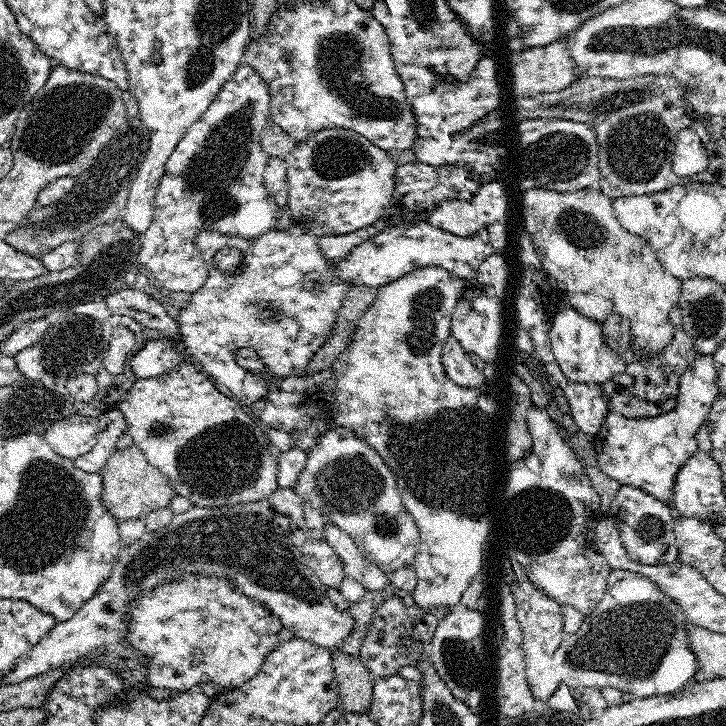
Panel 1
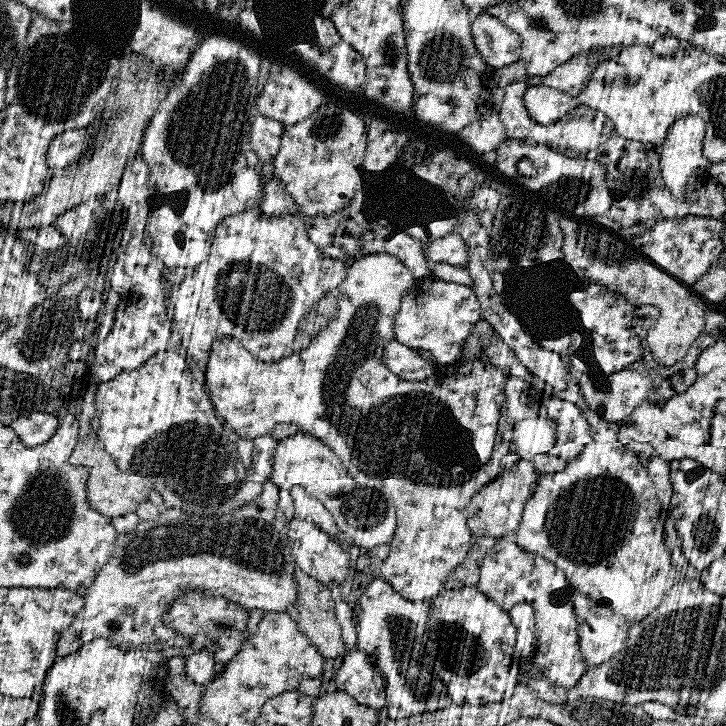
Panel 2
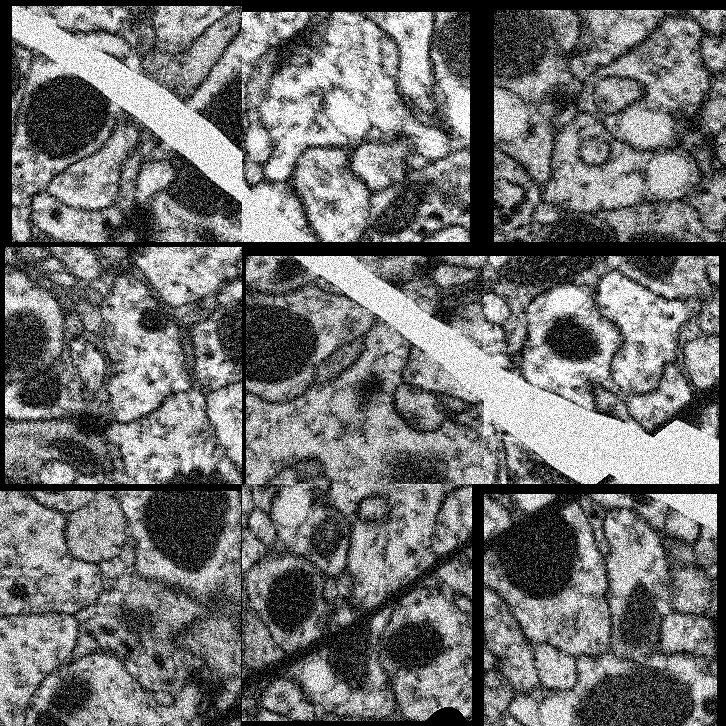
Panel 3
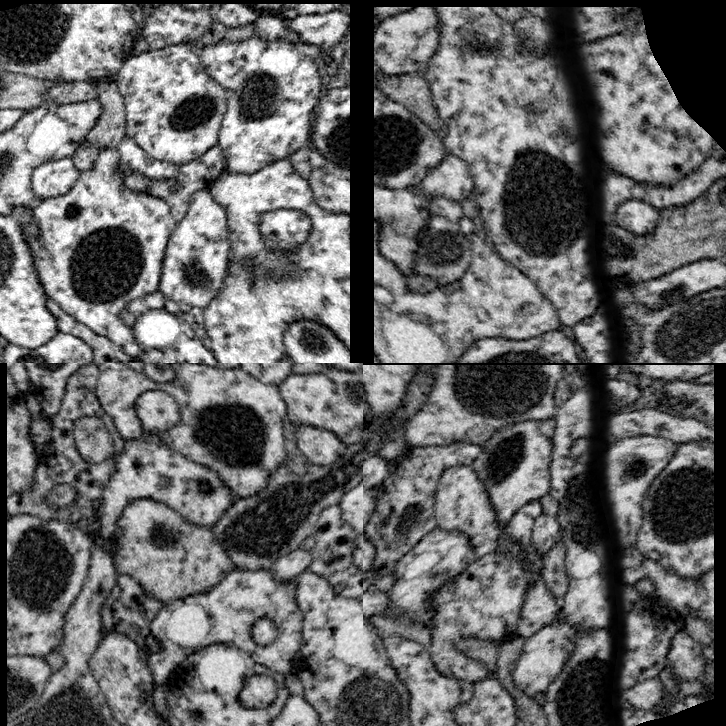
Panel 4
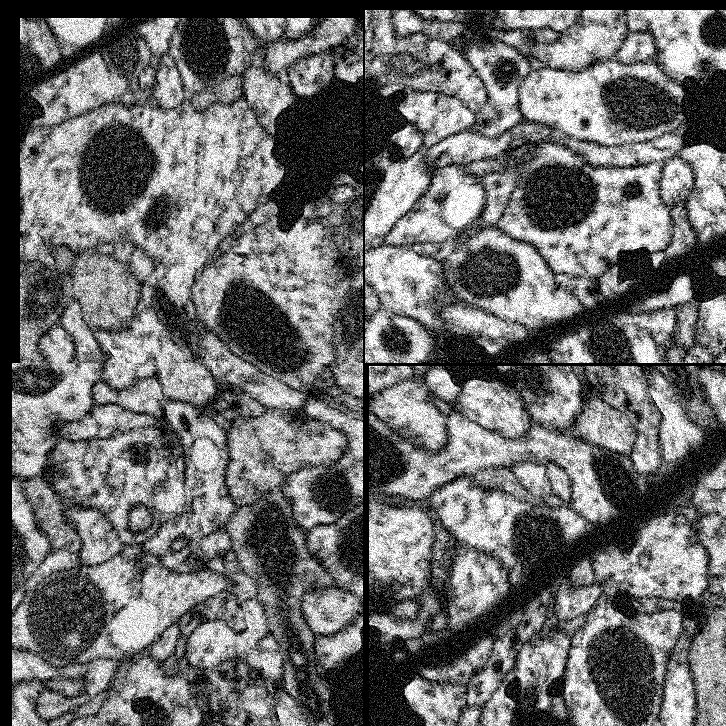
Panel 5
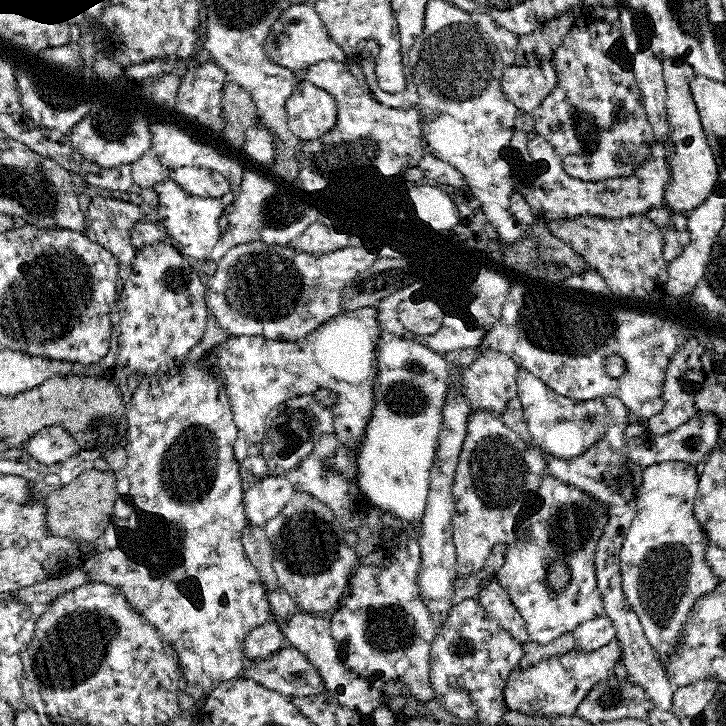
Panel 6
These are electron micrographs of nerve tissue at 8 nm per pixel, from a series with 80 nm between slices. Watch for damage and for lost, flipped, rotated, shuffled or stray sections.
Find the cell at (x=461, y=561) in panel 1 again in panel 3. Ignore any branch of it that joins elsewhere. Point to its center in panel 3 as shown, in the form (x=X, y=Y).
(x=431, y=477)

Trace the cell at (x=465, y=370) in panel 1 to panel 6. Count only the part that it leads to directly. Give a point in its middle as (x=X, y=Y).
(x=399, y=447)

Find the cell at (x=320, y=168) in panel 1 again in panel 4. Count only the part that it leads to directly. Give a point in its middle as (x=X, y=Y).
(x=462, y=505)

